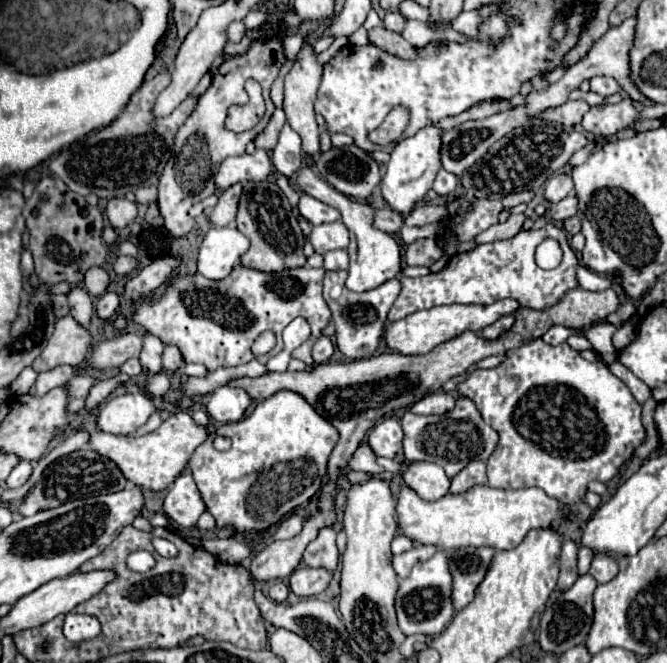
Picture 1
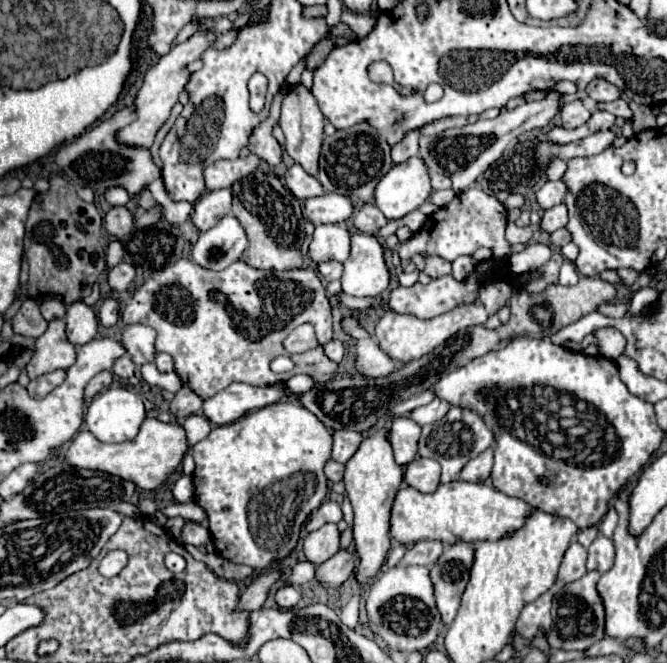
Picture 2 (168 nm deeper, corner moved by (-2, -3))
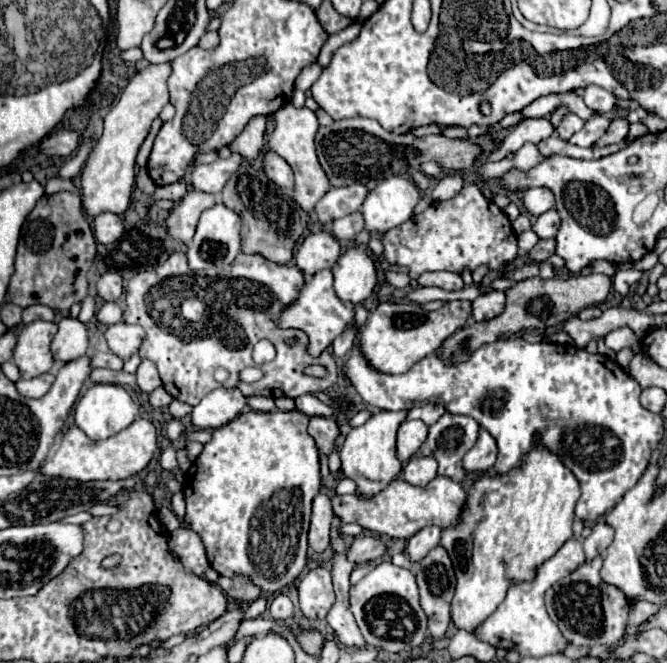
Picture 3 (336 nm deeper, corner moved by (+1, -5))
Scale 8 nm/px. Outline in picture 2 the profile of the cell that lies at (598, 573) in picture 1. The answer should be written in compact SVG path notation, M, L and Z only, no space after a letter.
M599 535L599 539L595 539L589 545L589 559L587 559L587 569L597 569L601 573L609 571L615 559L615 547L613 541L605 535Z

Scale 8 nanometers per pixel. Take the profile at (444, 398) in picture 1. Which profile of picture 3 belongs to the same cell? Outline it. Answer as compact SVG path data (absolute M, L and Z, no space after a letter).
M422 405L422 407L412 407L406 415L406 419L420 419L424 421L428 427L434 425L442 415L444 415L444 407L442 405Z

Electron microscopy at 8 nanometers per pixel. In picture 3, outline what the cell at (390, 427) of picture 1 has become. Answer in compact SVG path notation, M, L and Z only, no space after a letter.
M402 421L398 427L398 459L406 463L424 443L428 435L428 427L422 421Z

